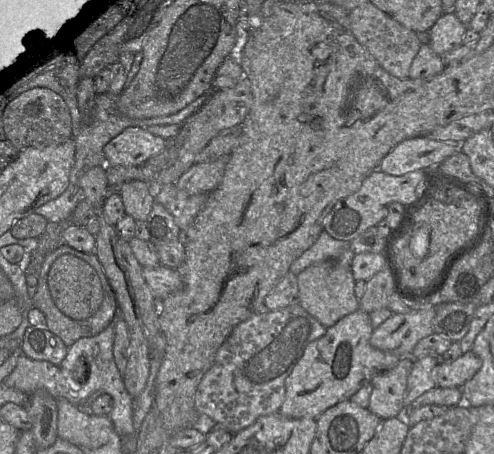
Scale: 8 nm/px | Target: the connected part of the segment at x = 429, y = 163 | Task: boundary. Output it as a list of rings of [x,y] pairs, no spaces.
[[[415,137],[397,144],[381,161],[379,169],[401,176],[412,171],[432,172],[440,163],[460,151],[460,143]]]

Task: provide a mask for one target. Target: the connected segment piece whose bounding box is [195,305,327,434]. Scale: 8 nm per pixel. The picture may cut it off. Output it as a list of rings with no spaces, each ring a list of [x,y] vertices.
[[[300,305],[256,314],[237,325],[216,352],[214,363],[204,375],[195,395],[198,412],[223,424],[233,434],[252,425],[258,418],[279,413],[285,400],[285,382],[306,346],[321,338],[325,328]]]

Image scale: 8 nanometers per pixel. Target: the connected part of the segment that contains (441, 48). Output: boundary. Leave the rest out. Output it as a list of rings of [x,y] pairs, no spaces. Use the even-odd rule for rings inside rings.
[[[453,11],[444,13],[429,30],[429,47],[439,56],[462,45],[468,26],[463,24]]]

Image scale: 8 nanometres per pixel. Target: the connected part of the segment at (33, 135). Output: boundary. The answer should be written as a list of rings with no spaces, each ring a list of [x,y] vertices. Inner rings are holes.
[[[33,88],[16,96],[4,110],[3,131],[6,140],[18,151],[73,139],[72,119],[67,104],[57,93],[47,88]]]

